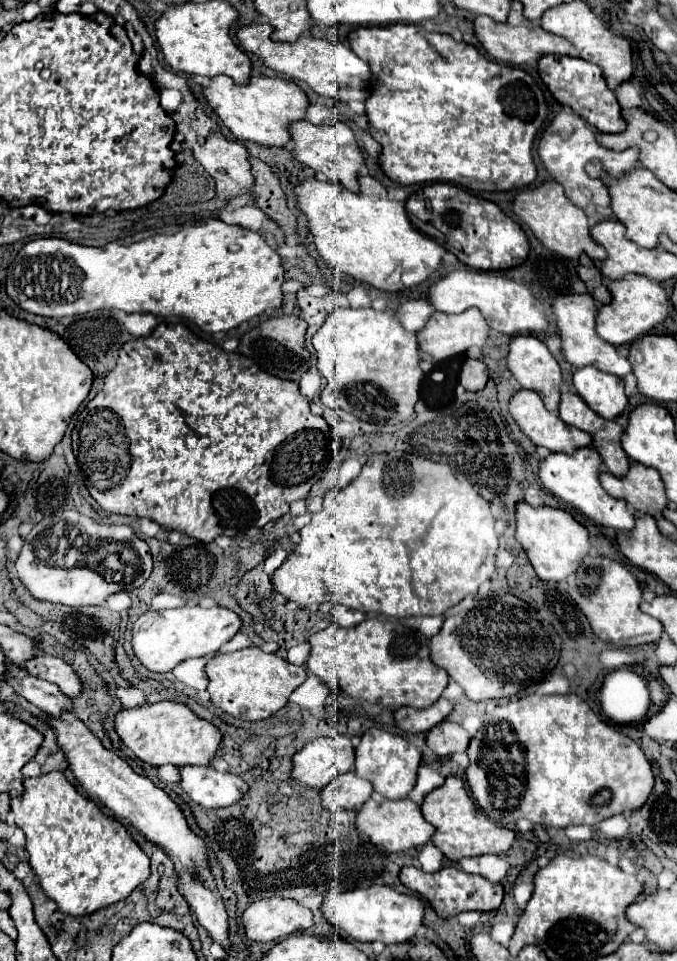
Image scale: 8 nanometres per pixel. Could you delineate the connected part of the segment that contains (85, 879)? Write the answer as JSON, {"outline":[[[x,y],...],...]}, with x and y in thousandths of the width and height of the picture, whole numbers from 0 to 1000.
{"outline":[[[74,802],[53,811],[35,811],[35,825],[18,831],[21,856],[38,869],[38,886],[47,904],[56,908],[62,927],[83,938],[97,952],[133,952],[151,944],[186,935],[204,921],[222,913],[222,894],[198,877],[180,856],[157,850],[142,836],[115,825],[89,802]]]}

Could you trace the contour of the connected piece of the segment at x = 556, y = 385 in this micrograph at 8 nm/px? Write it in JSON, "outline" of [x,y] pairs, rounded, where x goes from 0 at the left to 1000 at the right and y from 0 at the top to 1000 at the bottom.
{"outline":[[[765,349],[765,351],[759,351],[756,357],[753,357],[753,365],[750,365],[747,378],[750,378],[750,384],[756,386],[756,390],[765,394],[765,399],[768,399],[774,405],[792,407],[792,409],[801,413],[806,426],[815,428],[815,430],[824,430],[830,386],[827,386],[824,376],[812,369],[809,361],[806,361],[798,353],[786,351],[786,349]]]}

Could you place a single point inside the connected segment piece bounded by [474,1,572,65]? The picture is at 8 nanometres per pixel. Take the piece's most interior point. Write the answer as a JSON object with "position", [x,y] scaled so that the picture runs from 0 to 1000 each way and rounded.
{"position":[765,43]}

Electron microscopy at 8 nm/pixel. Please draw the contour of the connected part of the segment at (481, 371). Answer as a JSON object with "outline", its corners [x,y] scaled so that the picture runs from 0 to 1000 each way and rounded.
{"outline":[[[691,374],[679,386],[679,401],[688,407],[712,407],[721,396],[721,382],[715,376]]]}

